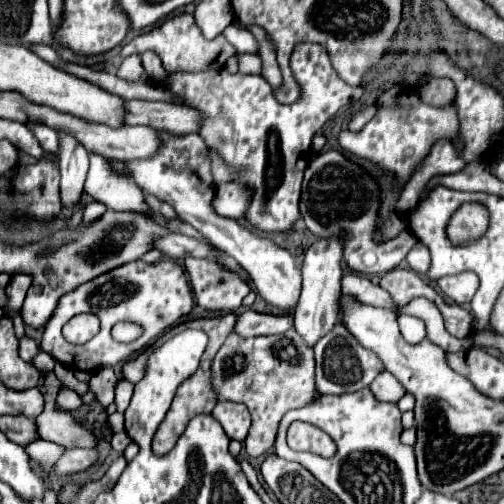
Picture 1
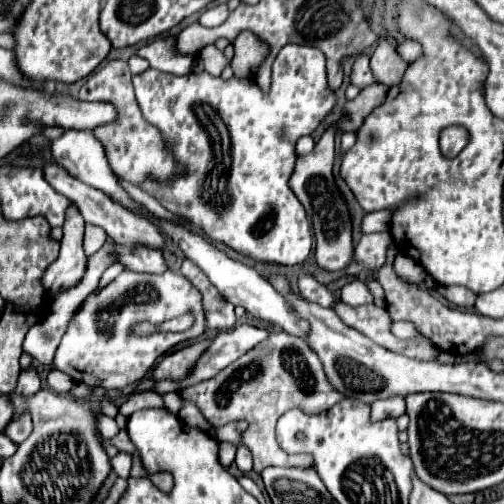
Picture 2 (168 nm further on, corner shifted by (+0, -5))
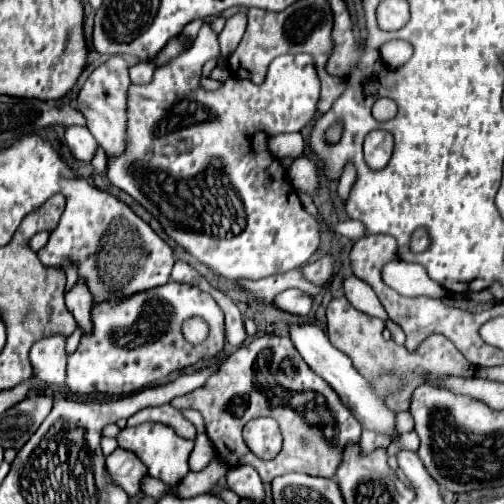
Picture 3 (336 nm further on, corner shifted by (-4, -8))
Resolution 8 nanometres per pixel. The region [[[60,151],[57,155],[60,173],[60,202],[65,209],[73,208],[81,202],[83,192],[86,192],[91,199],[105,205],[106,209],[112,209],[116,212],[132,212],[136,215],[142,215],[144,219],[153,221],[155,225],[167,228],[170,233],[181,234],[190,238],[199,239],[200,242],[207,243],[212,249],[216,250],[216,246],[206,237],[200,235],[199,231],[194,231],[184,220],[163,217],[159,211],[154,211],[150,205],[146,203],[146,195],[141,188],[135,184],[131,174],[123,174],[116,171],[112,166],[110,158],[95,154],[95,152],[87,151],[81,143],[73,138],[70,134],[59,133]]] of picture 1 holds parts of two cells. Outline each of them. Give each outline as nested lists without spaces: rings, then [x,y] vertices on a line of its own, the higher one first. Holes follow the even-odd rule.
[[[59,133],[60,151],[57,155],[60,173],[60,202],[65,209],[73,208],[81,202],[84,182],[89,168],[88,151],[70,134]]]
[[[88,151],[88,155],[89,168],[84,182],[84,192],[86,192],[91,199],[95,199],[96,202],[105,205],[106,209],[112,209],[116,212],[129,211],[136,213],[136,215],[142,215],[144,219],[153,221],[155,225],[167,228],[170,233],[199,239],[200,242],[207,243],[212,249],[216,250],[216,246],[212,242],[200,235],[199,231],[194,231],[194,228],[190,227],[184,220],[178,219],[178,216],[175,216],[175,218],[163,217],[159,211],[151,209],[150,205],[146,203],[147,196],[143,193],[141,188],[135,184],[131,174],[123,174],[121,171],[116,171],[112,166],[112,160],[110,160],[110,158],[95,154],[95,152],[91,151]]]

